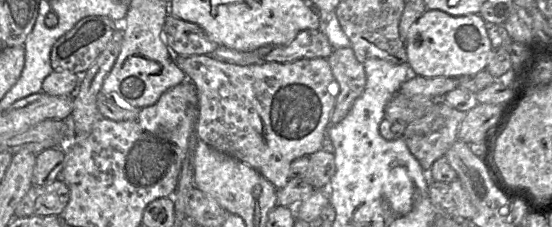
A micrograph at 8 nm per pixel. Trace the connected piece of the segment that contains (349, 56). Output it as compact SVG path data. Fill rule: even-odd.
M352 47L333 49L327 58L331 71L339 85L334 109L330 116L330 125L339 123L350 111L354 101L363 93L366 73Z

